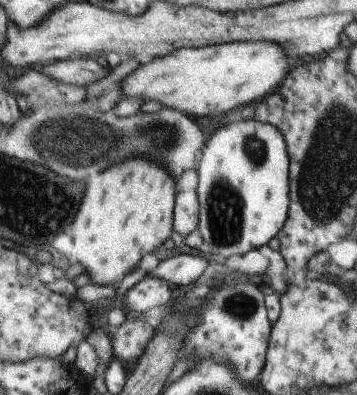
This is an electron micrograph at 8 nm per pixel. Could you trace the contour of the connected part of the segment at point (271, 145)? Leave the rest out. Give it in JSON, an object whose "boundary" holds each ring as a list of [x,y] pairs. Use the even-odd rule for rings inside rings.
{"boundary":[[[238,119],[212,131],[198,158],[197,230],[212,254],[225,258],[266,246],[287,217],[288,157],[276,127]]]}

